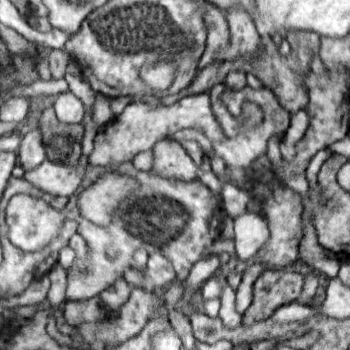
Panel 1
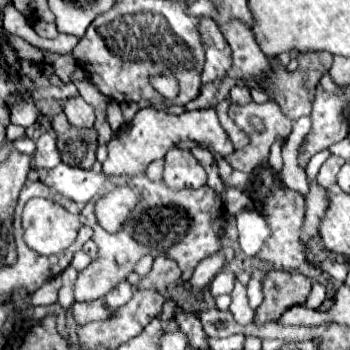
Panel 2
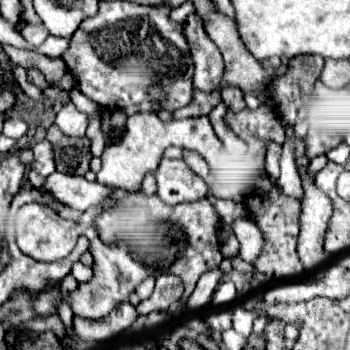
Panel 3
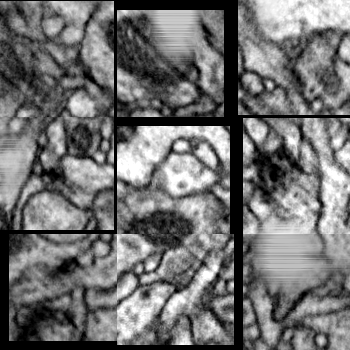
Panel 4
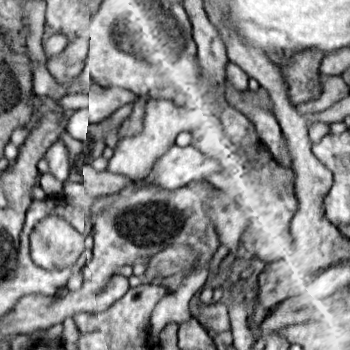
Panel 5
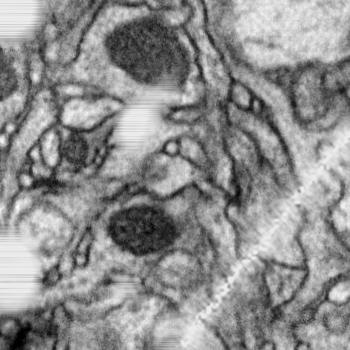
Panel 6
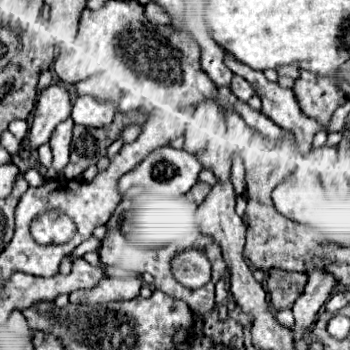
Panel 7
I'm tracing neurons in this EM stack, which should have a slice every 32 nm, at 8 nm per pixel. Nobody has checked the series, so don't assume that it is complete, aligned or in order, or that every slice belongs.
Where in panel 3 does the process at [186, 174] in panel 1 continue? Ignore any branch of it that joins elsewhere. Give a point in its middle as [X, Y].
[176, 181]

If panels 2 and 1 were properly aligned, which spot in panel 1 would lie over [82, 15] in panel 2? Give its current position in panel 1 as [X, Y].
[76, 9]

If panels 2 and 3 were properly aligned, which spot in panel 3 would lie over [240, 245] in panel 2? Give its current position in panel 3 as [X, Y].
[240, 256]

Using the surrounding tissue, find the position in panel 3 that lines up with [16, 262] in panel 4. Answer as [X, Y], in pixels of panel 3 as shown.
[1, 281]

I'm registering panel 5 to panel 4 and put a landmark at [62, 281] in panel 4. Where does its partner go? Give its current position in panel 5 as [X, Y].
[55, 310]

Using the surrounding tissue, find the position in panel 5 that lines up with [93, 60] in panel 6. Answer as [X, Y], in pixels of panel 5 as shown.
[99, 49]

